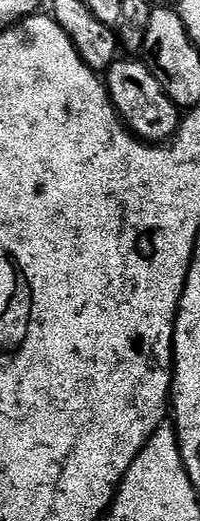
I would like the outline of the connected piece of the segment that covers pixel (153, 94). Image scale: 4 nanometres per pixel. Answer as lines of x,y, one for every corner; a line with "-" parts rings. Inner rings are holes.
122,57
104,71
103,81
113,107
121,115
121,121
137,135
143,142
150,144
164,144
177,132
182,125
182,111
167,96
163,84
153,75
152,70
144,61
132,62

